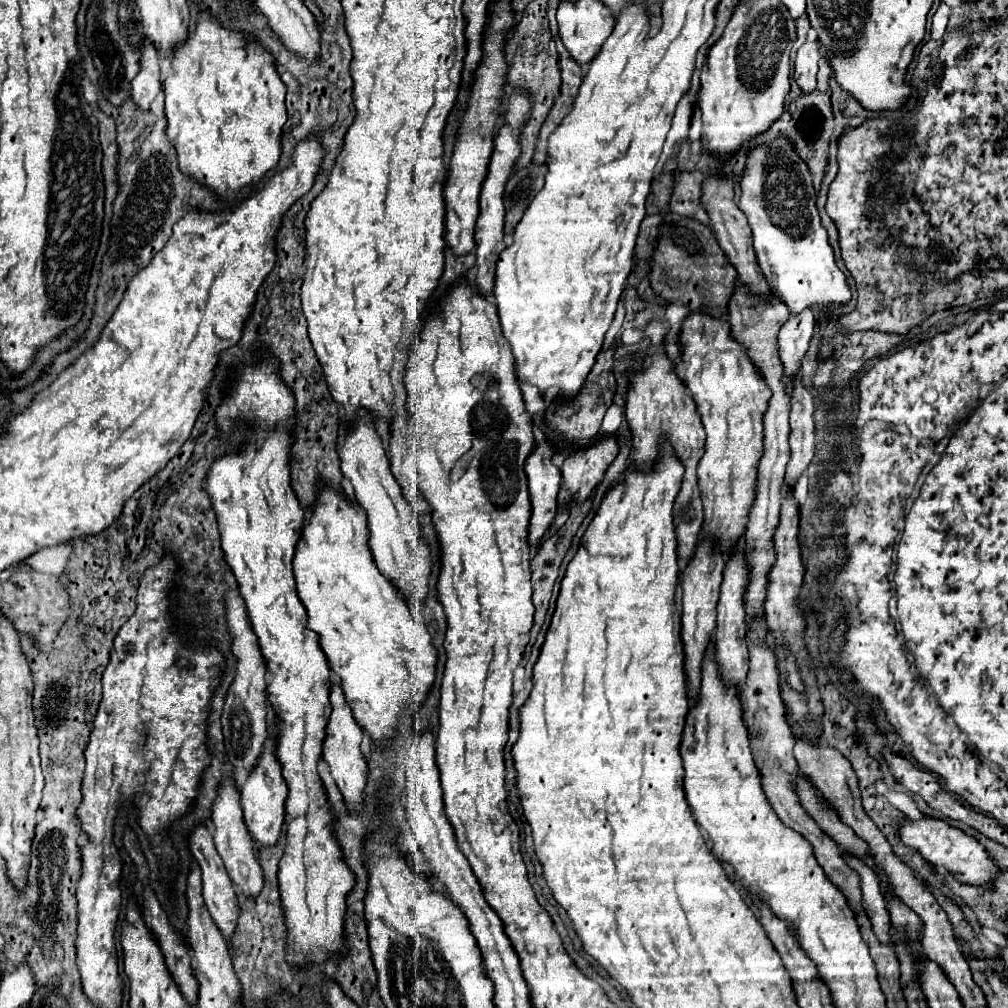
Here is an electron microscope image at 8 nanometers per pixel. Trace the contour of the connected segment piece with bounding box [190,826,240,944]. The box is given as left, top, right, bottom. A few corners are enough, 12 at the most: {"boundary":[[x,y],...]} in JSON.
{"boundary":[[198,826],[190,850],[202,870],[202,894],[210,916],[230,944],[238,898],[214,848]]}

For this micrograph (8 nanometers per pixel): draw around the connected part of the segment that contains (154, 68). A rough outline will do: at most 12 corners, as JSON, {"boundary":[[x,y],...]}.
{"boundary":[[142,38],[132,98],[148,110],[160,84],[156,48]]}

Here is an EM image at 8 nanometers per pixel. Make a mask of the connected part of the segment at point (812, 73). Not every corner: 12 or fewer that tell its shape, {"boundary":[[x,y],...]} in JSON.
{"boundary":[[808,40],[796,56],[802,94],[816,90],[820,44]]}

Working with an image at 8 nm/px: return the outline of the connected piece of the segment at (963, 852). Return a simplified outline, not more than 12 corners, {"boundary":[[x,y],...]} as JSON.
{"boundary":[[906,818],[900,838],[964,884],[998,876],[986,848],[942,820]]}

